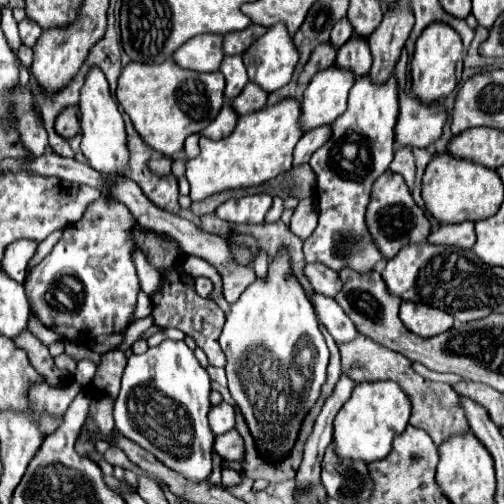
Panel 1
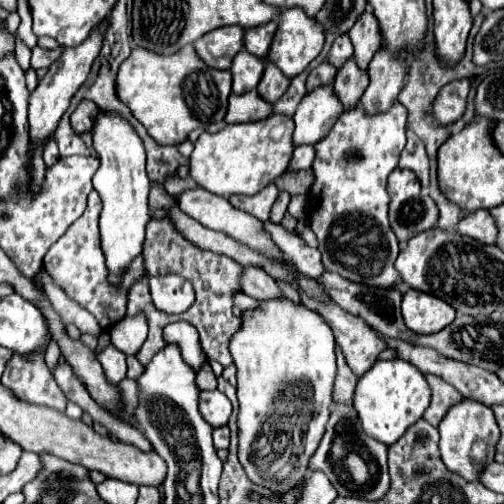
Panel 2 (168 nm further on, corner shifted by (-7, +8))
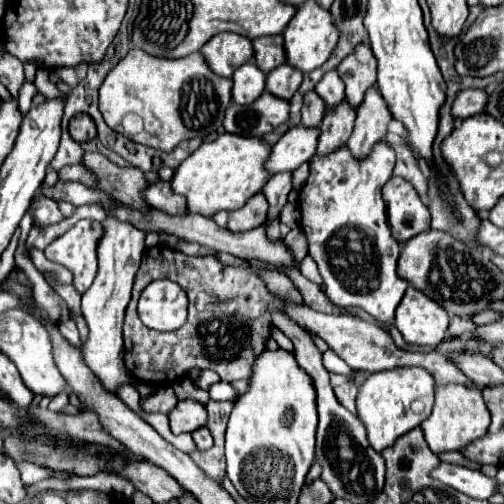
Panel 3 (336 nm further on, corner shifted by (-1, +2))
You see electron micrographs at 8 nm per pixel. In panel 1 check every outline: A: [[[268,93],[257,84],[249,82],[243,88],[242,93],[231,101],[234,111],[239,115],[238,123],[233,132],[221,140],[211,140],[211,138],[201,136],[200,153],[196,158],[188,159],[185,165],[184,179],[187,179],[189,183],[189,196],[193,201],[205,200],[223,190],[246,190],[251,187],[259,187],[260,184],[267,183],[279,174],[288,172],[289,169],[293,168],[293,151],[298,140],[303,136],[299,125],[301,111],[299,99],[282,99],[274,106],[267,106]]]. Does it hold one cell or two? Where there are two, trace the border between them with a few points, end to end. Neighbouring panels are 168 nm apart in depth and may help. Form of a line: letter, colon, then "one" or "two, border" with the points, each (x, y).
A: two, border (266, 106), (257, 111), (239, 116)

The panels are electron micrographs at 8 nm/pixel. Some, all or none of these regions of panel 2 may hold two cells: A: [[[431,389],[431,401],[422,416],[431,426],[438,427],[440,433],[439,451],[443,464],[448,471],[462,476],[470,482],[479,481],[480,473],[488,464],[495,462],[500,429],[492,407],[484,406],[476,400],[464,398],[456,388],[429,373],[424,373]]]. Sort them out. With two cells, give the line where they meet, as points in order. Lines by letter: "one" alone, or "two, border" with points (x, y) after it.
A: two, border (464, 399), (455, 403), (444, 414), (437, 424), (438, 426)

